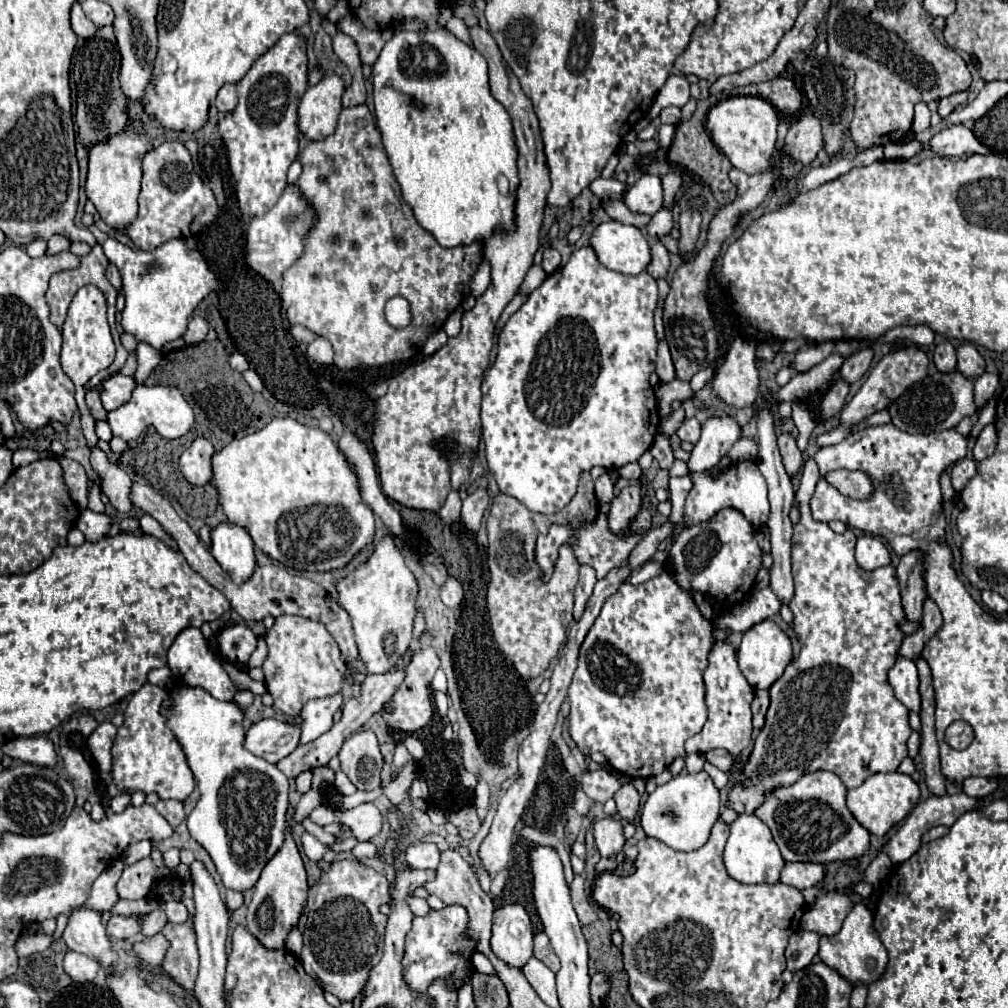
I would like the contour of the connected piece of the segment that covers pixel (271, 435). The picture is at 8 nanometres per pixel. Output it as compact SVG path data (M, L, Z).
M320 403L316 410L310 410L312 414L322 414L322 416L310 416L308 420L292 420L292 418L274 418L268 426L264 426L260 432L244 436L240 440L232 440L226 448L222 448L222 452L214 454L212 458L212 470L214 470L214 484L218 488L220 494L220 504L224 508L224 514L228 518L228 522L236 522L240 526L244 526L254 544L270 558L278 560L280 564L284 564L286 568L298 570L298 572L332 572L338 568L344 568L348 562L352 562L354 556L358 556L362 550L366 550L372 540L374 540L374 514L370 510L370 506L362 500L360 494L360 480L356 476L354 466L346 460L346 456L340 452L337 446L338 439L344 434L345 426L340 418L334 414L328 405Z

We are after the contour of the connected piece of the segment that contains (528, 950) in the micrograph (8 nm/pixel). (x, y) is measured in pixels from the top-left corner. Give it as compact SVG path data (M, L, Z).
M510 904L494 912L492 950L510 966L522 968L532 956L532 922L520 904Z

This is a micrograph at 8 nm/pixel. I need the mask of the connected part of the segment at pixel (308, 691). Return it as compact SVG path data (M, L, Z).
M296 614L278 616L274 626L266 632L266 644L268 654L262 664L266 688L274 698L274 708L288 718L296 718L298 710L302 710L310 698L330 698L330 694L342 692L348 666L342 662L338 644L330 638L330 632L322 622Z

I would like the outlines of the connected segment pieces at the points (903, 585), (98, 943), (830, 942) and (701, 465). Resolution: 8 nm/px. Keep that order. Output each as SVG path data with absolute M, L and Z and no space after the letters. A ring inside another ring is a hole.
M910 552L910 554L902 556L900 564L896 566L902 608L904 608L906 620L914 622L914 624L922 624L920 622L922 620L922 602L926 598L920 570L922 570L922 560L920 560L918 552Z
M76 906L68 914L68 924L62 934L66 946L74 952L98 958L104 972L112 972L116 964L116 952L112 950L110 940L106 938L102 916L94 908Z
M858 904L852 908L852 912L846 916L846 920L842 924L842 930L836 936L822 936L820 938L818 956L826 966L836 970L852 986L858 986L858 984L868 986L870 982L874 982L874 978L882 978L882 970L886 970L886 962L888 962L888 952L882 946L876 930L872 926L872 914L864 904ZM868 958L874 958L878 964L878 968L874 972L864 970L864 964Z
M708 418L702 426L702 436L694 444L694 450L690 452L688 470L690 472L702 472L706 468L712 468L720 462L724 454L730 452L732 444L740 438L740 426L730 418Z

